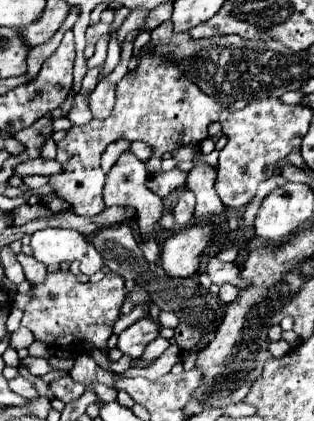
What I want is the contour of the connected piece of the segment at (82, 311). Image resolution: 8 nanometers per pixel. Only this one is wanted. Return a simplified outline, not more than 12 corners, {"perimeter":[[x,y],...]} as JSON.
{"perimeter":[[71,271],[31,287],[21,325],[53,349],[107,353],[123,277]]}

